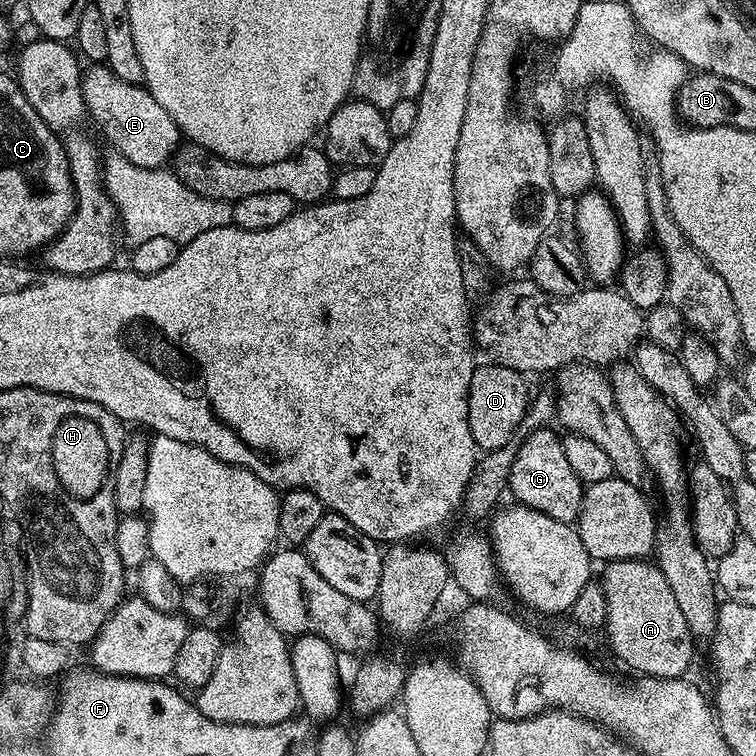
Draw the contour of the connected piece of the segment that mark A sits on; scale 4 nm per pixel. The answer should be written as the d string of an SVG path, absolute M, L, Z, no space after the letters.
M647 559L642 560L614 560L603 565L604 593L606 594L606 622L603 635L608 635L608 644L612 652L628 668L633 668L633 673L640 676L657 676L658 678L681 679L684 672L692 664L692 631L686 626L686 617L678 607L678 601L670 590L670 585L657 568L655 563Z

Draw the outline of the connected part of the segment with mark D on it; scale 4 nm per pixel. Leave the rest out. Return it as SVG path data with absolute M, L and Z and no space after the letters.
M495 362L487 363L477 365L472 372L467 416L471 437L474 438L477 449L482 452L493 452L511 443L517 435L520 422L530 403L530 391L528 392L525 382L527 379L523 373Z

